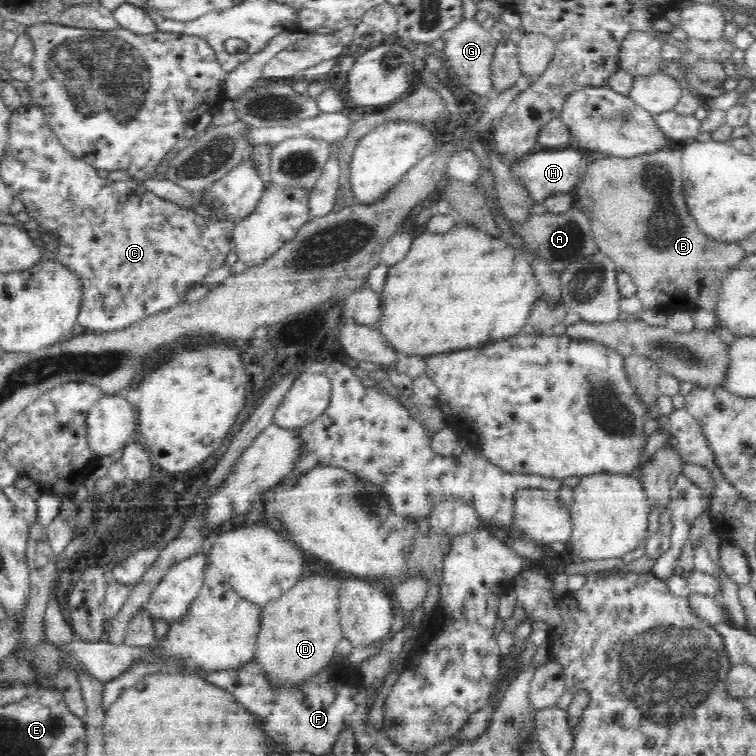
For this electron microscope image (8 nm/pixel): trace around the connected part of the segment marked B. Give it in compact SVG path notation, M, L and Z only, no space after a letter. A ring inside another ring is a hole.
M663 149L652 155L643 155L630 159L622 159L615 157L602 158L594 162L588 162L588 168L583 170L582 178L575 186L573 204L580 207L590 215L592 220L592 233L594 233L595 244L597 250L604 253L612 260L612 264L619 272L626 272L636 283L636 296L641 300L644 309L664 308L671 312L678 310L695 310L706 309L715 315L717 300L721 289L723 278L747 255L740 247L738 242L716 242L708 236L702 234L700 229L696 228L696 222L690 218L690 212L686 208L685 196L683 193L683 168L682 168L683 150Z

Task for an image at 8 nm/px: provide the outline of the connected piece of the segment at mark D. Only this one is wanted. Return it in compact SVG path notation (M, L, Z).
M334 571L334 578L330 576L304 576L287 594L284 594L279 600L271 601L268 605L260 606L261 626L256 642L255 660L265 676L275 687L296 688L302 686L306 680L310 680L312 674L318 674L320 670L333 666L334 650L338 642L344 638L342 625L340 625L339 615L339 594L338 594L338 576L344 576Z

